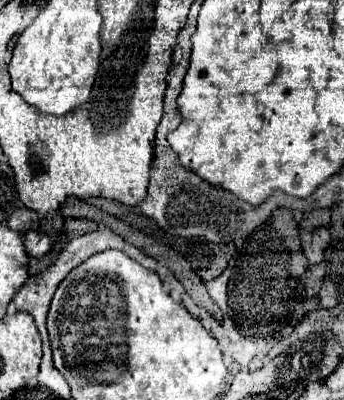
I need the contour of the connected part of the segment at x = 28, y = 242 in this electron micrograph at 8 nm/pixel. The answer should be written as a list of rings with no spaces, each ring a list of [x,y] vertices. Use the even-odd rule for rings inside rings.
[[[28,232],[24,236],[24,246],[26,246],[26,252],[34,258],[42,258],[50,252],[50,238],[42,232]]]

